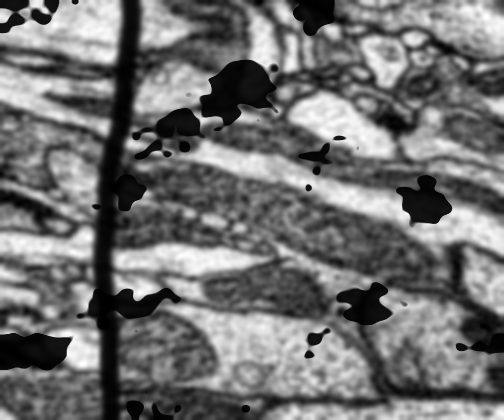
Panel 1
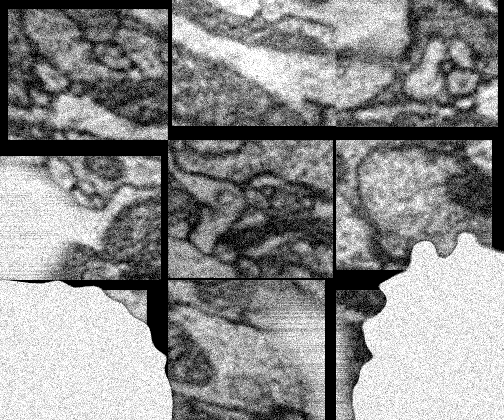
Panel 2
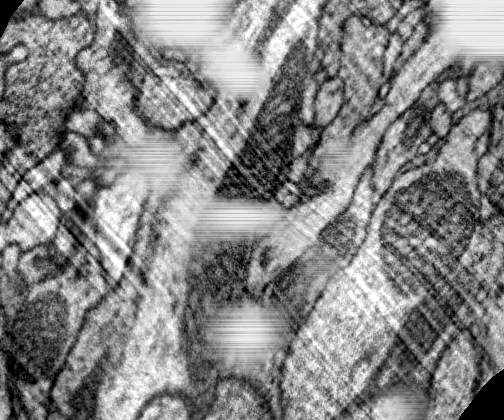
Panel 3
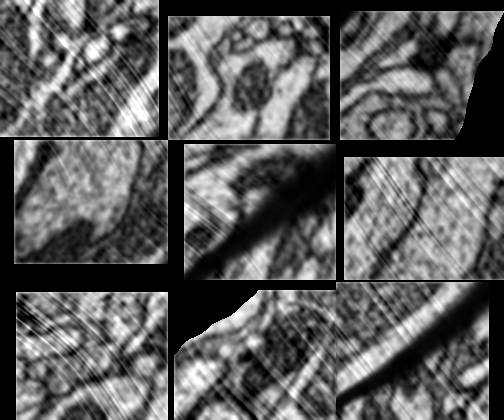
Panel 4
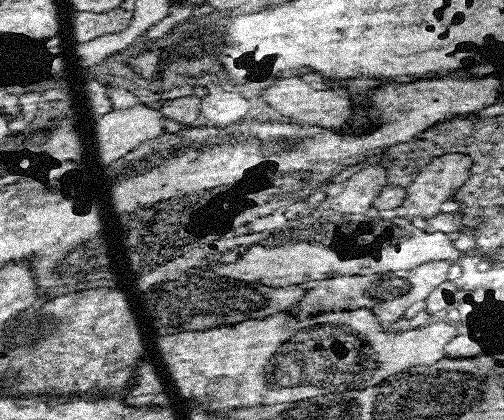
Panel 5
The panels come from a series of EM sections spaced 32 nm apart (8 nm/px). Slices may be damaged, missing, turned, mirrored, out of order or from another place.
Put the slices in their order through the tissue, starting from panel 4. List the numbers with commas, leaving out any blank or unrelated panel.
4, 5, 2, 1, 3

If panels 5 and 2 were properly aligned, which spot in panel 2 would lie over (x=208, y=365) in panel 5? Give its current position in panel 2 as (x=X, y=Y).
(x=258, y=368)

